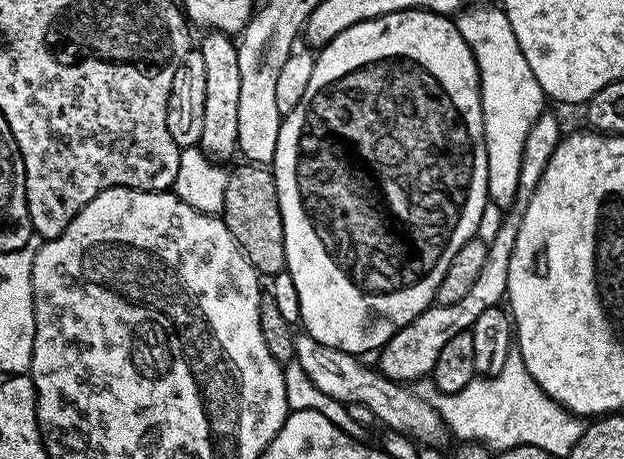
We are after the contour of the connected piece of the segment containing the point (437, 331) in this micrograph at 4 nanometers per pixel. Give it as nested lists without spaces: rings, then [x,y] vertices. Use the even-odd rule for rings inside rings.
[[[544,114],[533,122],[533,130],[529,130],[529,138],[525,138],[525,150],[521,154],[521,174],[517,186],[515,203],[506,209],[500,230],[491,244],[487,246],[487,261],[481,269],[477,282],[465,293],[465,298],[452,304],[435,304],[426,308],[413,322],[409,322],[397,334],[393,334],[391,343],[384,344],[378,353],[378,371],[388,380],[409,382],[405,380],[419,380],[430,377],[432,370],[437,366],[437,358],[441,349],[449,343],[449,338],[456,334],[468,331],[477,322],[477,318],[484,310],[498,308],[504,303],[509,286],[509,261],[513,258],[513,246],[517,246],[517,230],[521,230],[523,215],[527,209],[527,201],[533,198],[537,186],[541,182],[541,174],[545,174],[545,166],[549,166],[549,158],[561,139],[559,120],[550,114]]]

